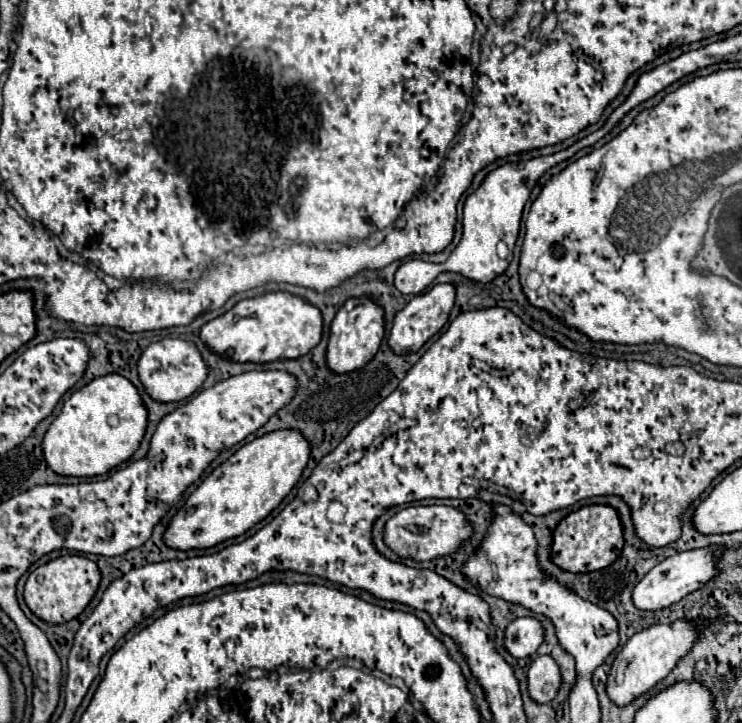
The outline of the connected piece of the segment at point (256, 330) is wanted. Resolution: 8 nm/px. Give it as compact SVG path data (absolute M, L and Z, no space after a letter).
M267 292L255 298L239 300L229 312L207 322L201 328L201 340L215 352L227 352L235 362L273 362L281 358L299 358L321 342L321 310L301 296L289 292Z

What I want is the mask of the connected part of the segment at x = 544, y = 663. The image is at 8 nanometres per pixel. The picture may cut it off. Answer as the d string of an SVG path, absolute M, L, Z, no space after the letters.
M539 656L529 668L529 694L535 702L551 702L561 686L561 670L551 656Z

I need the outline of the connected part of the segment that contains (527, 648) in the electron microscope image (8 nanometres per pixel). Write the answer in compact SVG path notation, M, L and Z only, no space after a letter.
M531 616L517 618L507 626L507 632L505 632L505 648L515 658L527 658L535 654L543 640L545 640L545 630L541 622Z

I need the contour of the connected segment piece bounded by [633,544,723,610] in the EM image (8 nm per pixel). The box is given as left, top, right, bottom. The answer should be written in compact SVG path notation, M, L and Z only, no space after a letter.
M705 546L689 552L675 554L671 558L665 558L661 564L657 564L633 590L633 602L639 610L661 610L667 608L687 594L699 590L703 584L707 584L711 578L719 574L717 562L723 558L723 546Z

